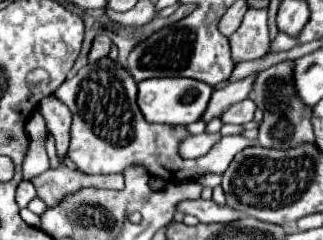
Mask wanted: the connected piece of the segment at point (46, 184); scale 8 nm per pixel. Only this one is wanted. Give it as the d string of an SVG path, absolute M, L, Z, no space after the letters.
M66 166L54 168L54 170L46 170L40 176L34 176L30 180L38 192L38 196L48 204L56 204L64 194L74 192L78 188L84 186L96 186L96 188L114 188L120 190L124 186L122 182L122 174L114 174L114 176L88 176L82 172L74 172Z

